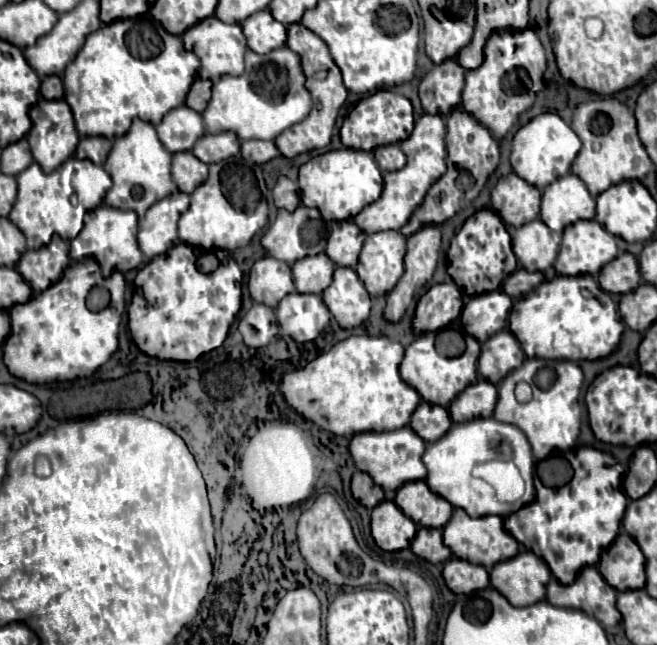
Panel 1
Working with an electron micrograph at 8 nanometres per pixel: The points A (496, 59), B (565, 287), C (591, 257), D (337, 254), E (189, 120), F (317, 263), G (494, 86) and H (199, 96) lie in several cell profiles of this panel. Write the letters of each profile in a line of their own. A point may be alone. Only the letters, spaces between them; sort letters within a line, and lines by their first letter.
A G
B
C
D
E
F
H

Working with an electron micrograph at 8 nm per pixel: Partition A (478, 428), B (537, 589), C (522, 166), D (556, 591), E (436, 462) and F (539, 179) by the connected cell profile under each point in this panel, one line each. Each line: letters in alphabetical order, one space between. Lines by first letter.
A E
B
C F
D

